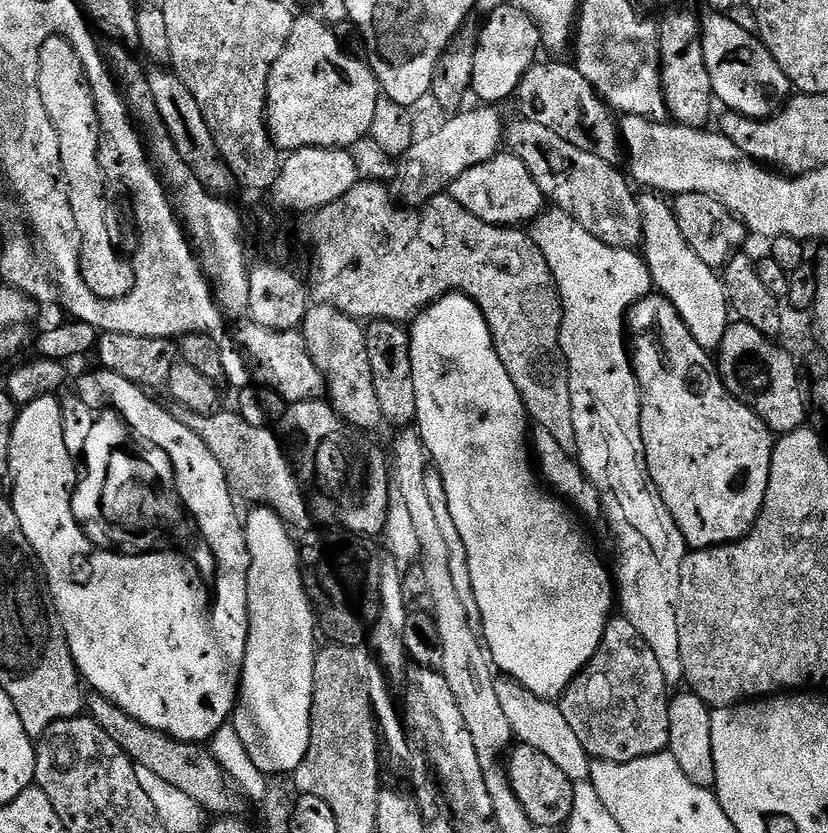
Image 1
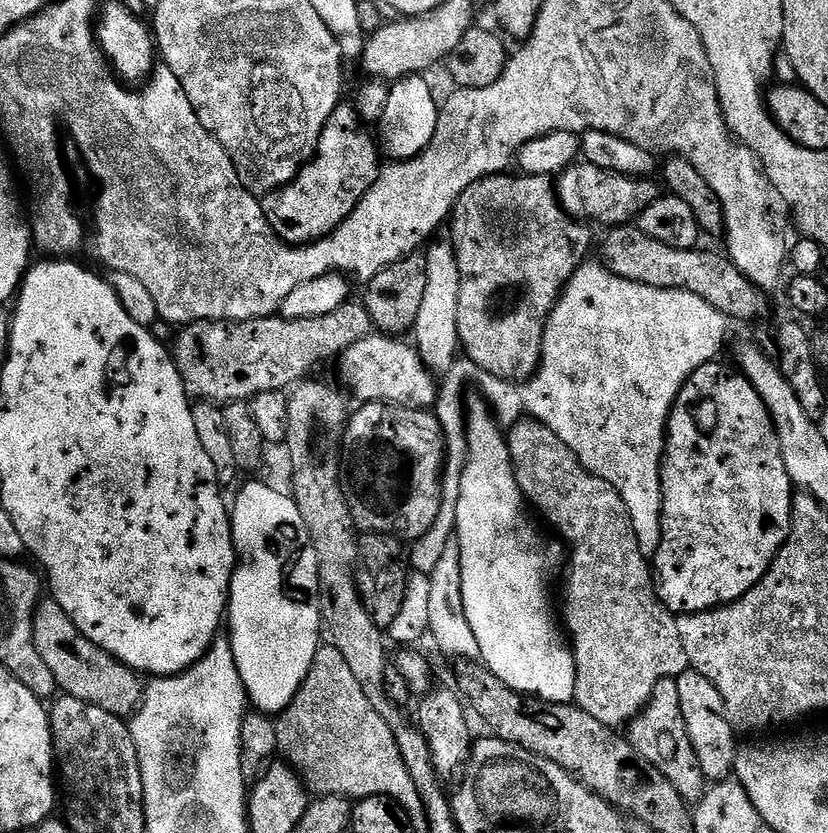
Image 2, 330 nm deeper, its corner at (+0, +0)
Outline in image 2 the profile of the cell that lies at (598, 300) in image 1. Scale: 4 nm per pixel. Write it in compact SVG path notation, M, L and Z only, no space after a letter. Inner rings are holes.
M585 262L580 265L580 269L568 279L568 285L564 287L563 293L556 305L552 308L552 312L548 316L548 321L544 324L544 341L542 342L540 354L540 366L536 369L534 375L529 376L527 380L520 383L513 383L510 380L503 380L500 376L492 376L489 372L481 371L477 368L474 361L467 358L457 359L456 363L448 369L443 377L442 383L438 388L438 395L434 405L434 415L440 432L444 435L444 478L442 481L442 506L438 506L438 518L434 518L434 526L430 526L430 530L426 530L426 534L422 534L422 538L418 538L410 548L410 568L416 574L430 574L434 570L434 566L438 566L439 559L442 558L442 550L446 550L446 546L453 543L456 534L456 519L458 518L458 498L460 497L460 479L464 473L464 464L468 460L468 434L466 431L466 391L464 392L464 383L467 380L476 380L479 391L485 400L488 401L491 411L494 413L497 421L501 425L511 426L517 420L525 416L544 424L550 430L554 430L554 434L558 434L558 438L562 438L564 445L578 458L578 462L586 470L590 470L598 478L602 478L606 482L610 482L610 486L614 486L614 490L618 490L618 494L622 498L622 502L626 502L626 510L628 517L632 520L632 529L636 535L638 546L642 550L642 554L646 558L655 557L658 546L660 545L660 510L662 502L662 490L660 486L660 462L664 454L664 438L668 426L668 415L672 413L672 403L678 398L678 394L682 390L682 386L687 382L693 374L698 371L702 365L713 363L717 359L716 356L724 348L724 335L730 327L729 321L725 316L710 306L710 302L706 302L702 298L698 298L698 294L690 294L682 290L674 288L655 288L654 286L642 286L638 282L630 282L626 278L618 278L609 268L604 267L599 262Z

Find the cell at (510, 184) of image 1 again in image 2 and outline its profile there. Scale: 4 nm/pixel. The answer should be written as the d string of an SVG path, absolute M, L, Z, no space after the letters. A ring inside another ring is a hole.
M577 162L564 169L555 181L556 196L561 208L567 210L569 216L581 222L593 220L603 226L631 225L646 205L653 204L661 196L661 185L657 181L656 184L652 178L613 174L607 168L599 168L587 162Z

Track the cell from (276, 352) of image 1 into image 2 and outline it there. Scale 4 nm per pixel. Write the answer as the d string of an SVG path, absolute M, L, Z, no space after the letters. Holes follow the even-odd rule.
M371 334L354 342L343 355L339 357L340 376L348 383L347 391L360 402L375 402L377 404L395 404L417 410L428 410L435 405L438 395L438 380L422 362L411 343L403 344L403 339L387 334Z

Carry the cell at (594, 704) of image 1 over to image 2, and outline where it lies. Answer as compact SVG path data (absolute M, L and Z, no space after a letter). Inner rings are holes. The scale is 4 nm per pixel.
M675 679L663 680L654 686L652 697L648 704L641 710L640 714L632 720L626 728L626 739L638 750L638 754L650 766L654 766L666 778L670 778L670 786L678 790L678 794L685 802L699 801L706 791L706 781L702 774L702 766L698 766L698 758L694 758L694 746L690 746L690 734L686 734L686 718L682 718L682 701L678 699L678 686Z

